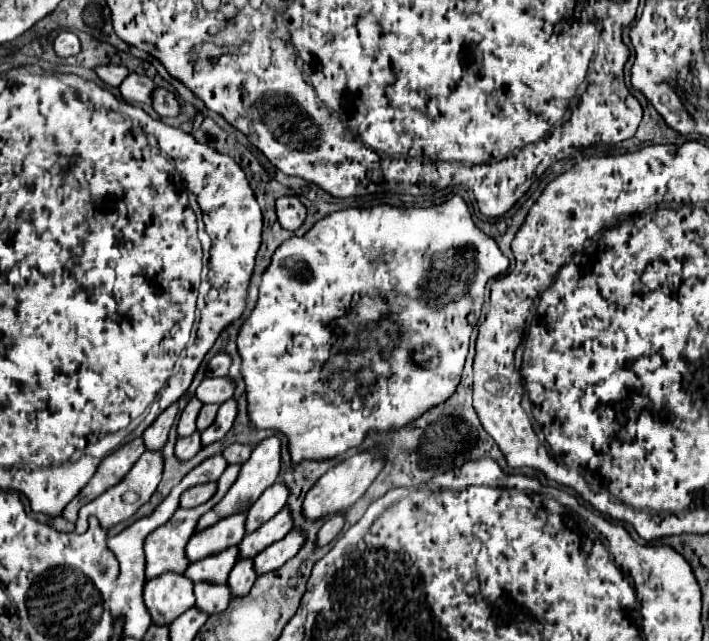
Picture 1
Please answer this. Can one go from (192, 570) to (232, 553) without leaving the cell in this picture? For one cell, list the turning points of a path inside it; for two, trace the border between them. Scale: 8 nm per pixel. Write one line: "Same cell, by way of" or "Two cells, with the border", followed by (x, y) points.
Same cell, by way of (206, 574)

